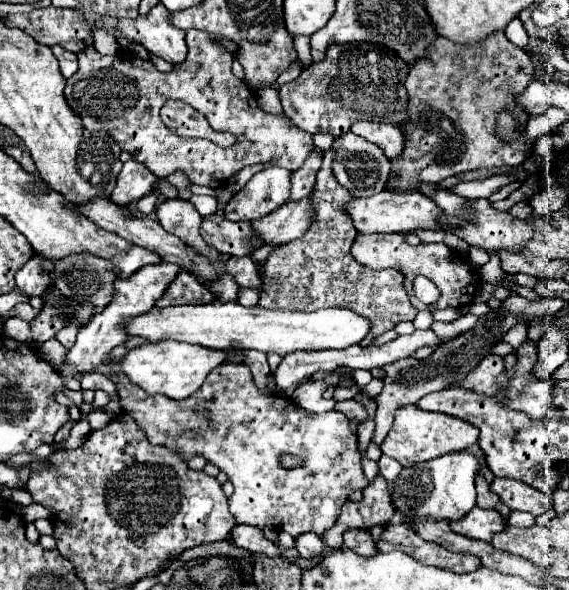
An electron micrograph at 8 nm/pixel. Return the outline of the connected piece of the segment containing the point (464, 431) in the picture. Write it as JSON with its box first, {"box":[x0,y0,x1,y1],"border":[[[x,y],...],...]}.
{"box":[381,406,479,466],"border":[[[405,406],[397,410],[393,428],[387,434],[381,452],[399,460],[401,466],[411,466],[451,452],[469,450],[473,444],[477,444],[477,440],[479,440],[479,430],[475,426],[469,426],[469,422],[461,422],[457,418],[449,418],[437,412],[423,412],[417,406]]]}

